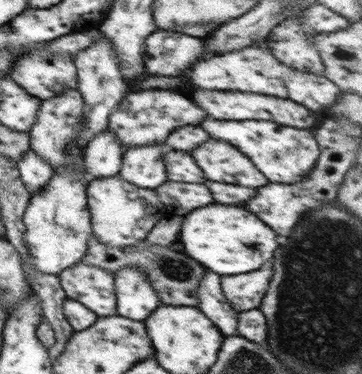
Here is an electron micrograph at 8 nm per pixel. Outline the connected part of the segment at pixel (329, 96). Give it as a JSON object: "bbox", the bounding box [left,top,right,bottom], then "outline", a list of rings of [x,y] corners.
{"bbox":[189,48,343,112],"outline":[[[243,48],[237,52],[229,52],[225,56],[201,60],[191,70],[189,84],[195,88],[199,86],[201,90],[239,90],[239,92],[255,92],[255,94],[289,98],[313,112],[327,108],[339,98],[339,94],[343,94],[339,86],[331,84],[331,80],[307,72],[295,72],[283,66],[275,56],[271,56],[271,52],[263,52],[259,48]]]}

